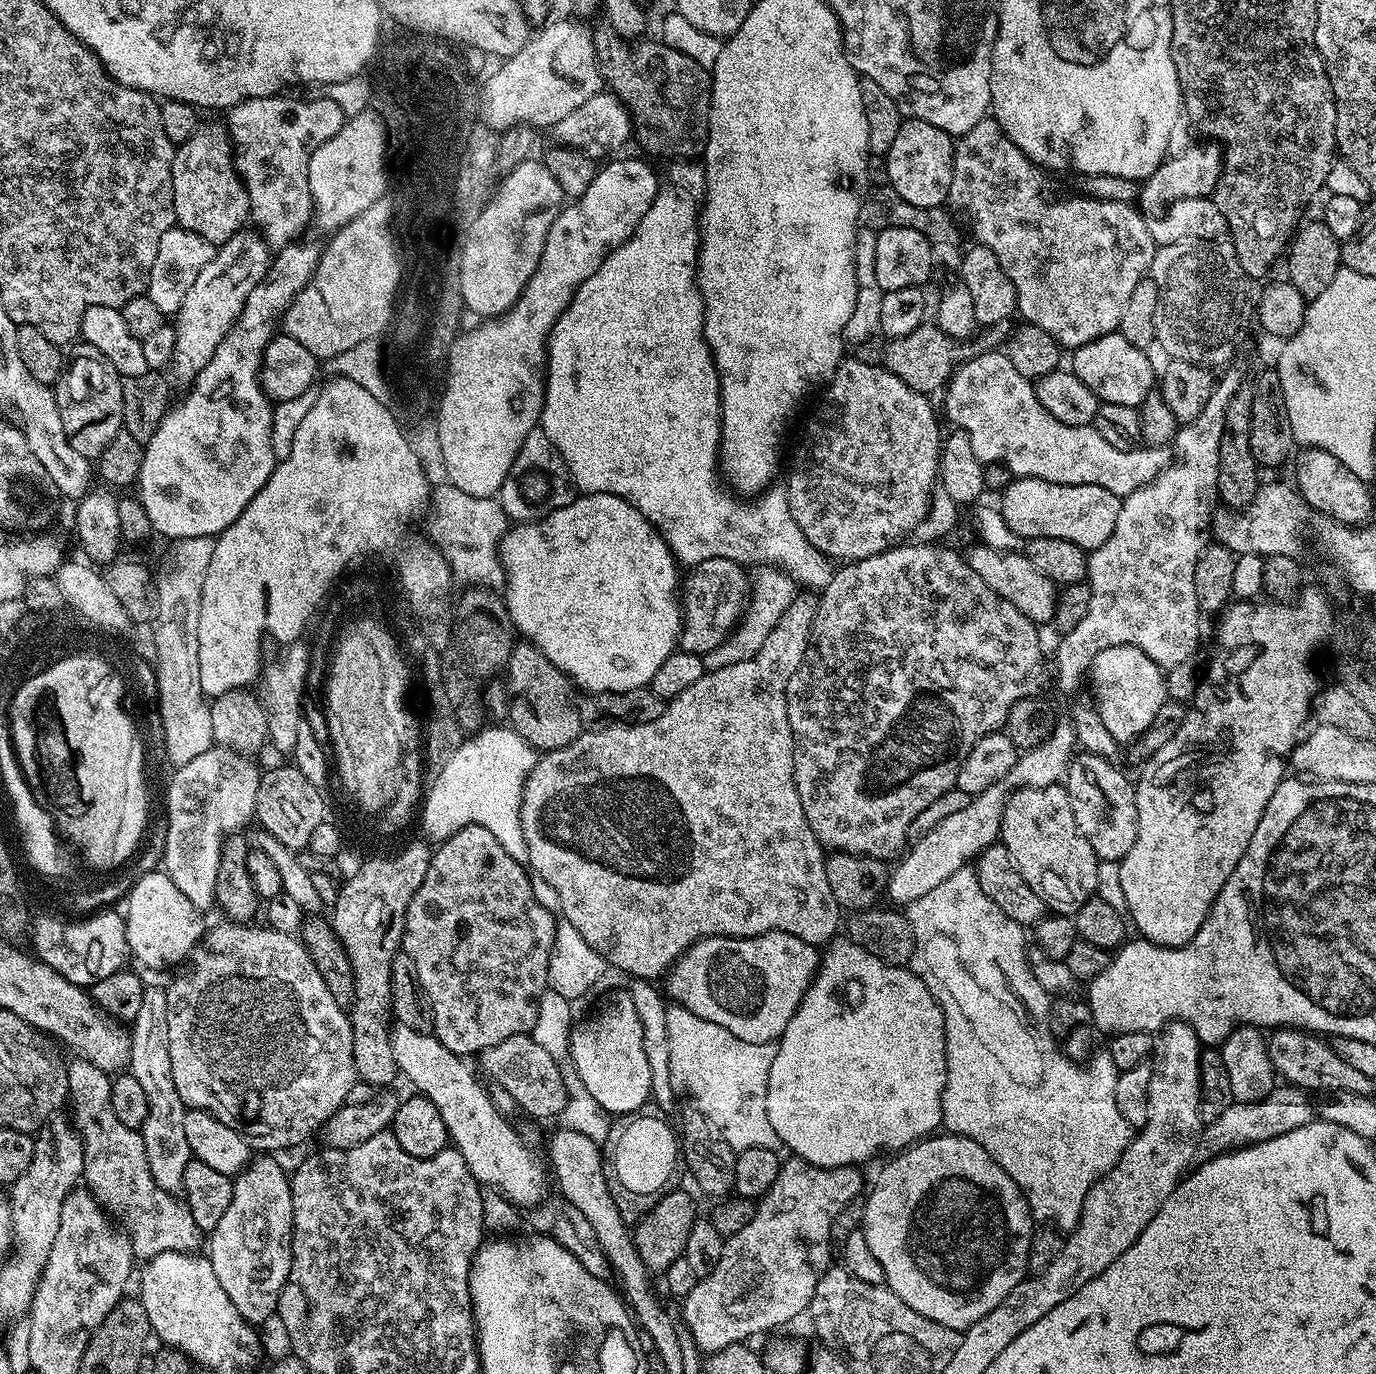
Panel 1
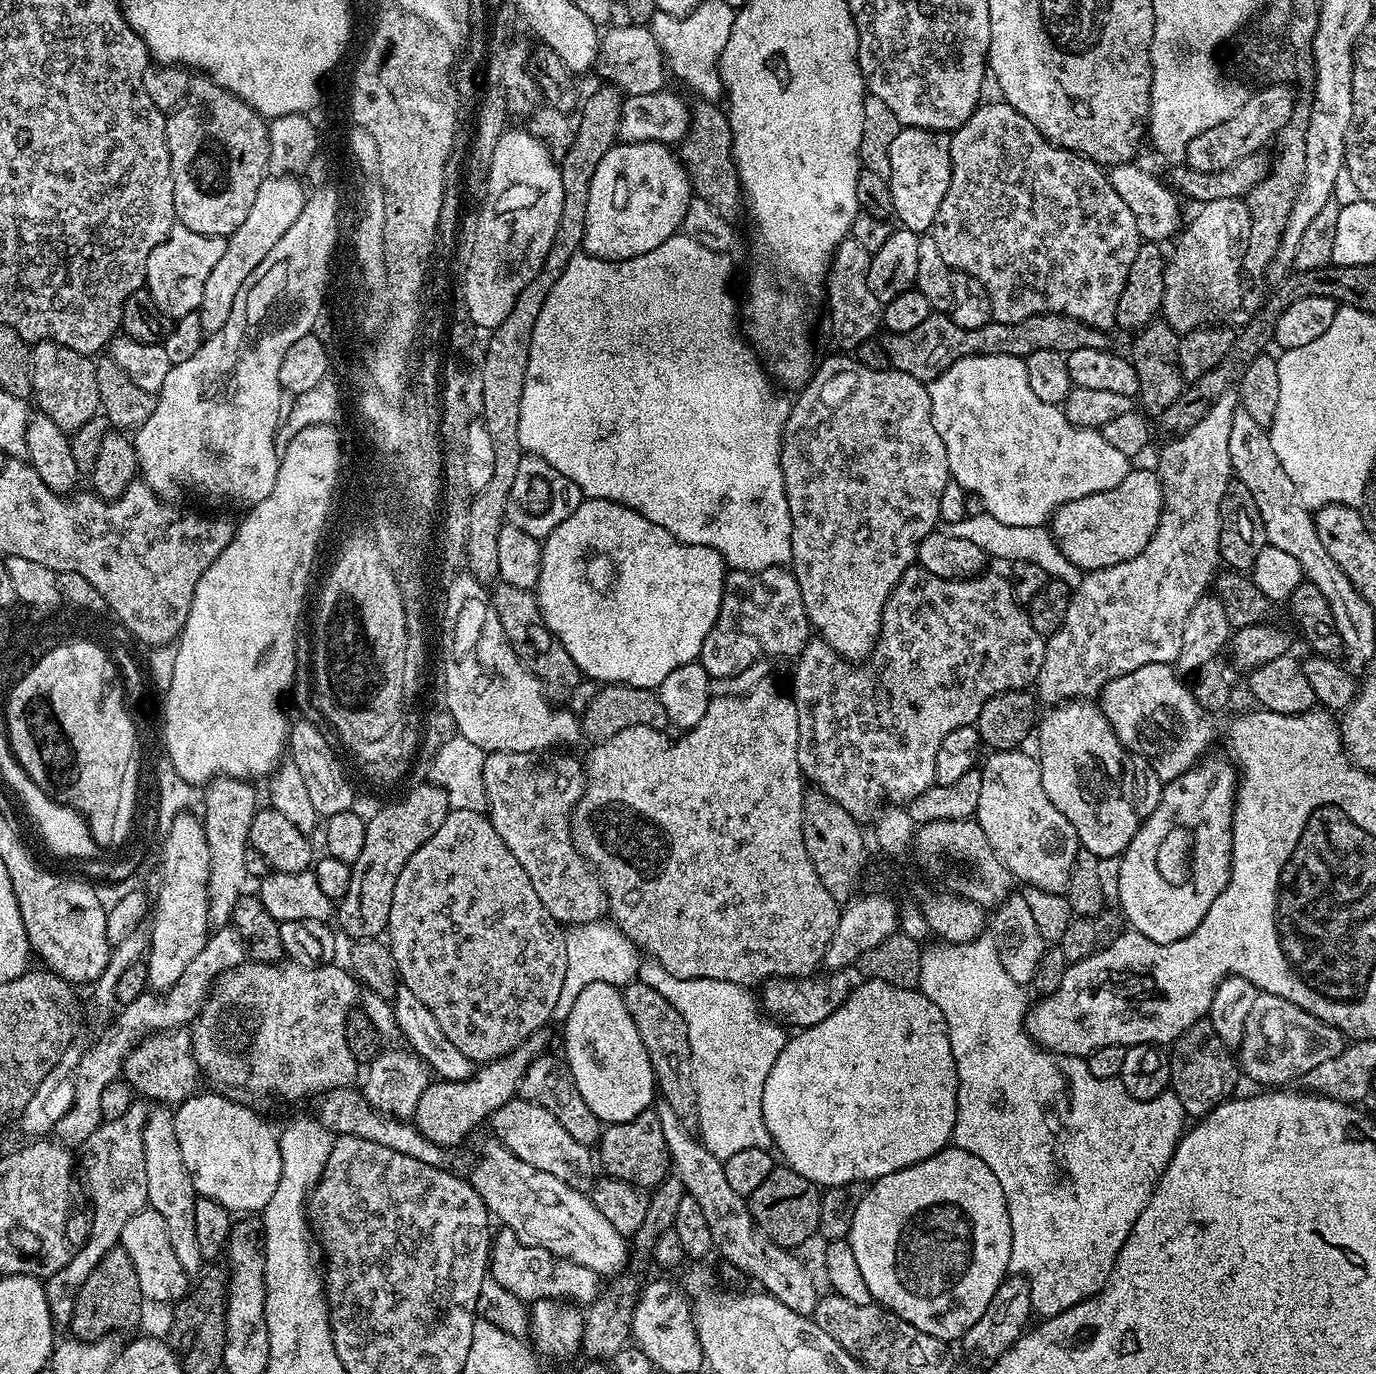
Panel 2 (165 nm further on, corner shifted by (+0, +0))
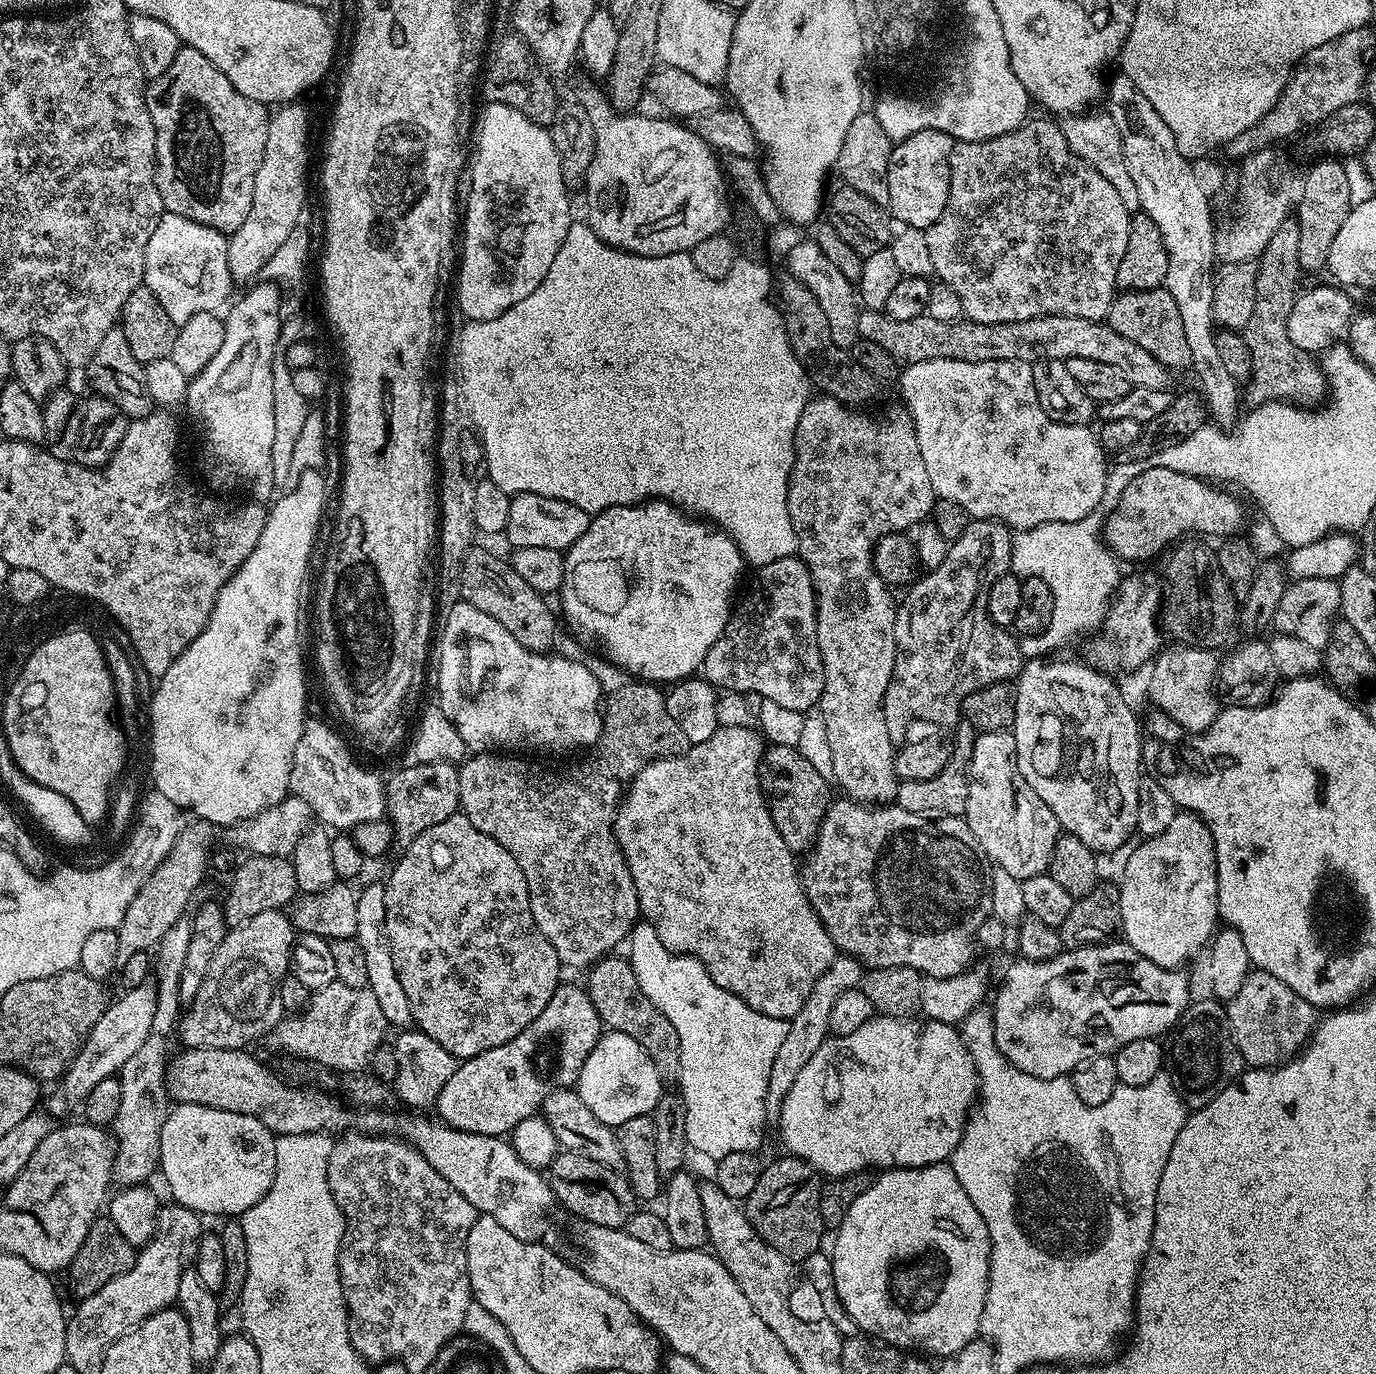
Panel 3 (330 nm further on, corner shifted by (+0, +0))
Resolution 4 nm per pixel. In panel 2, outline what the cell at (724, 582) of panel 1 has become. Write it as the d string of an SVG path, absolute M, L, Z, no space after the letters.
M787 567L770 568L766 579L768 584L755 572L735 570L725 575L722 606L710 634L706 634L706 642L702 642L698 661L717 681L727 676L743 677L759 656L799 657L808 645L810 625L795 576Z

